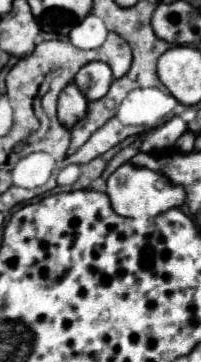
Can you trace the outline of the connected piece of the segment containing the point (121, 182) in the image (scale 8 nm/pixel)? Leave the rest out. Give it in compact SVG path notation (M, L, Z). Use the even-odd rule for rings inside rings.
M131 162L121 164L107 178L107 194L113 210L127 218L155 218L171 208L179 208L185 202L185 190L181 186L173 186L165 176L143 166L133 166Z

